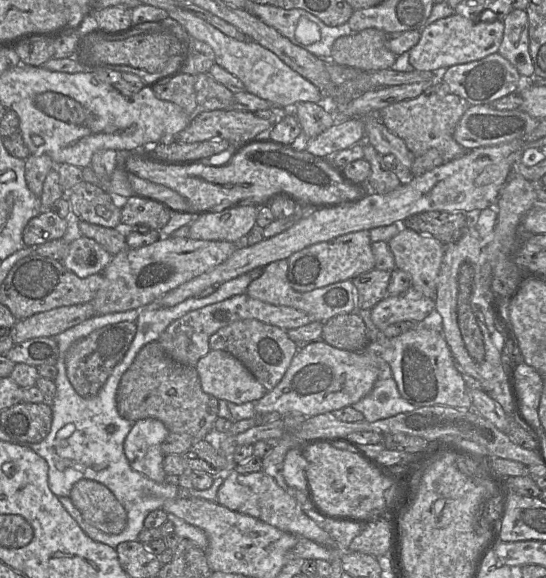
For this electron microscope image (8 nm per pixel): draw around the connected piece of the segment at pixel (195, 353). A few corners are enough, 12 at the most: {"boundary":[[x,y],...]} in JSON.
{"boundary":[[244,294],[188,312],[158,341],[196,367],[215,332],[256,319],[285,331],[313,322],[303,311]]}

